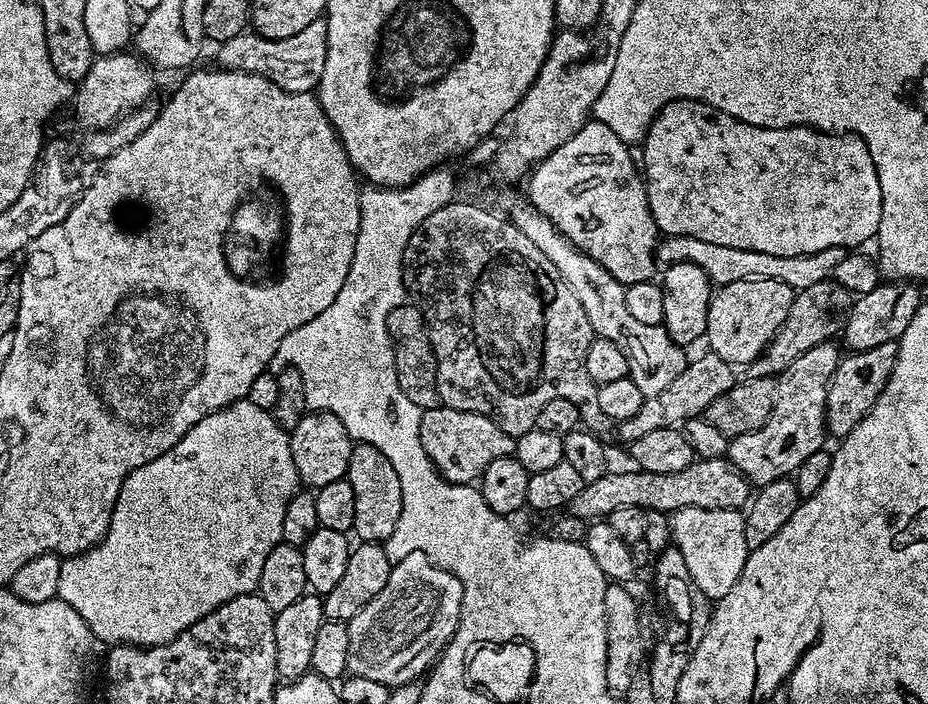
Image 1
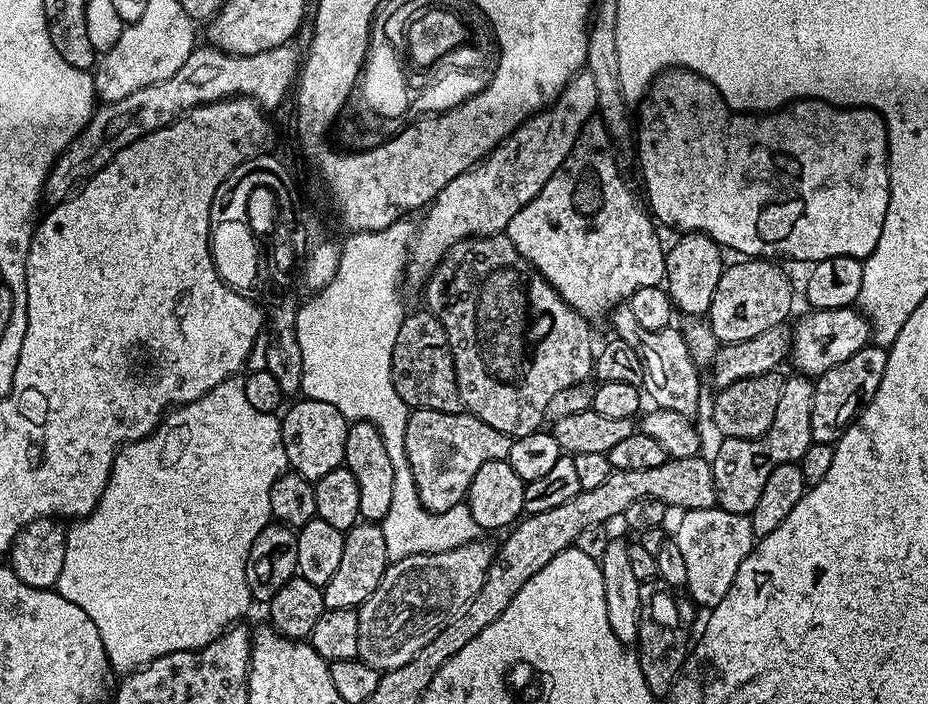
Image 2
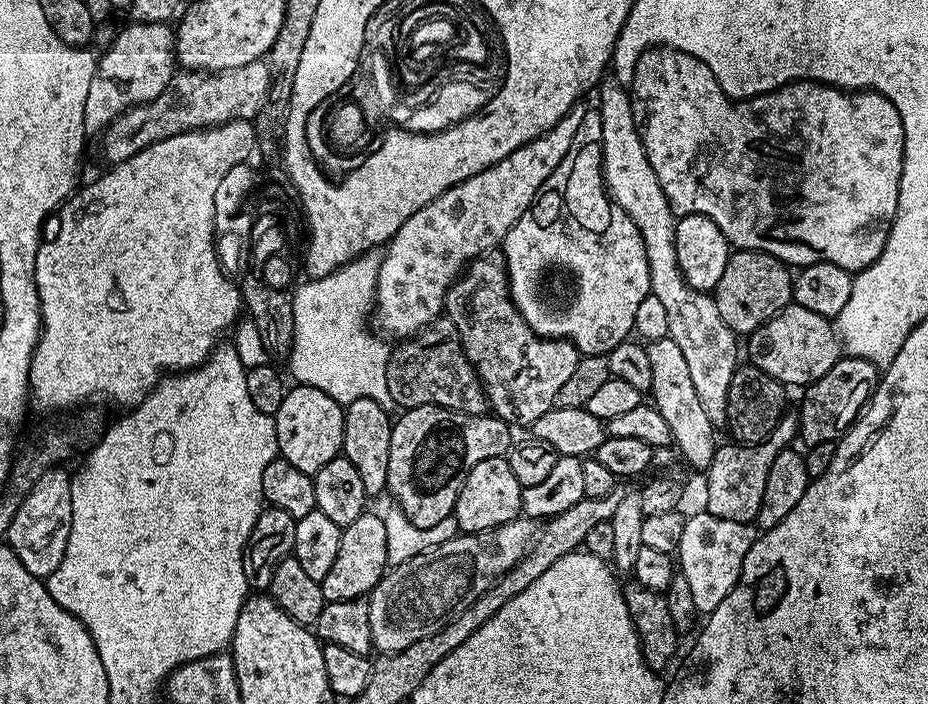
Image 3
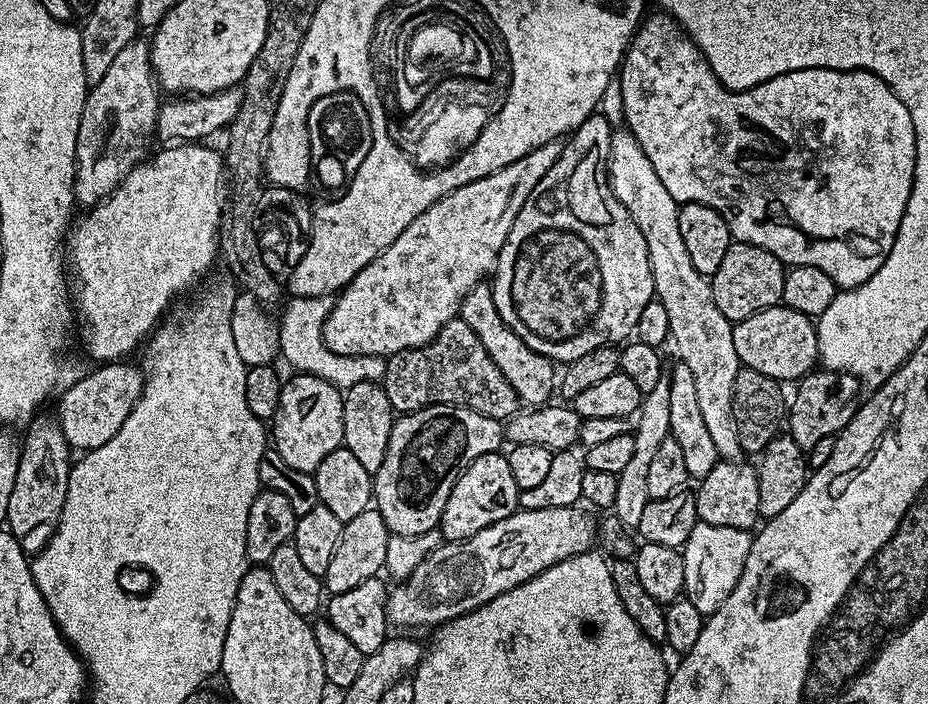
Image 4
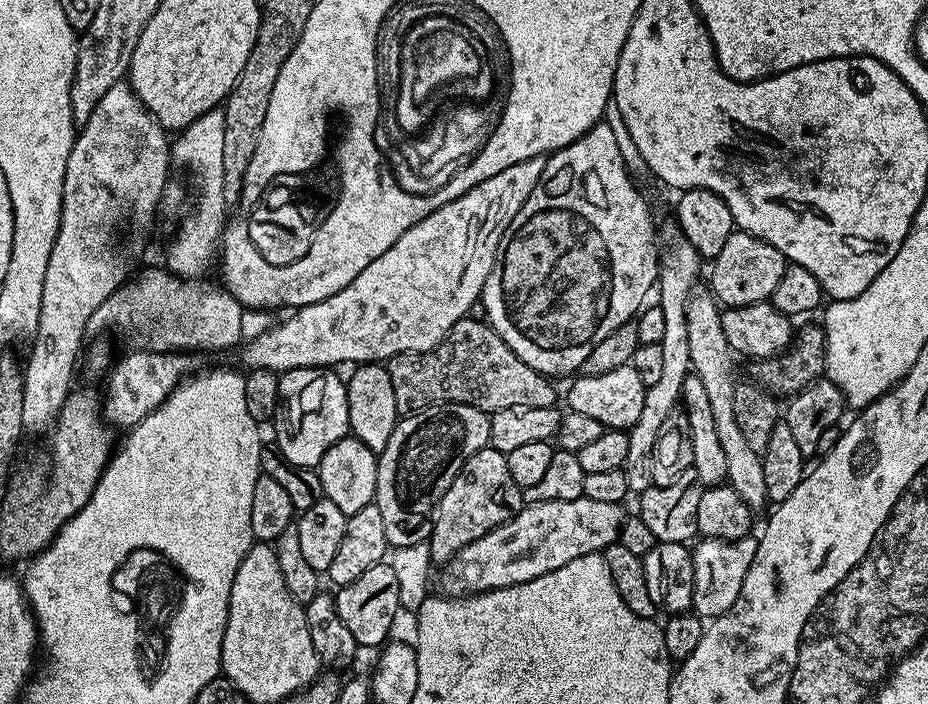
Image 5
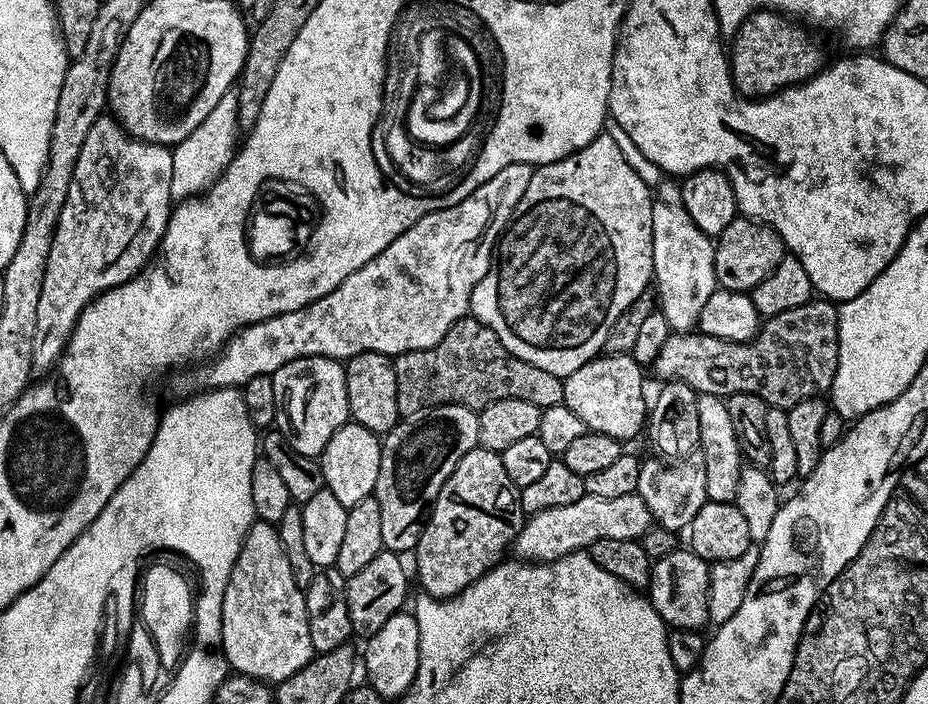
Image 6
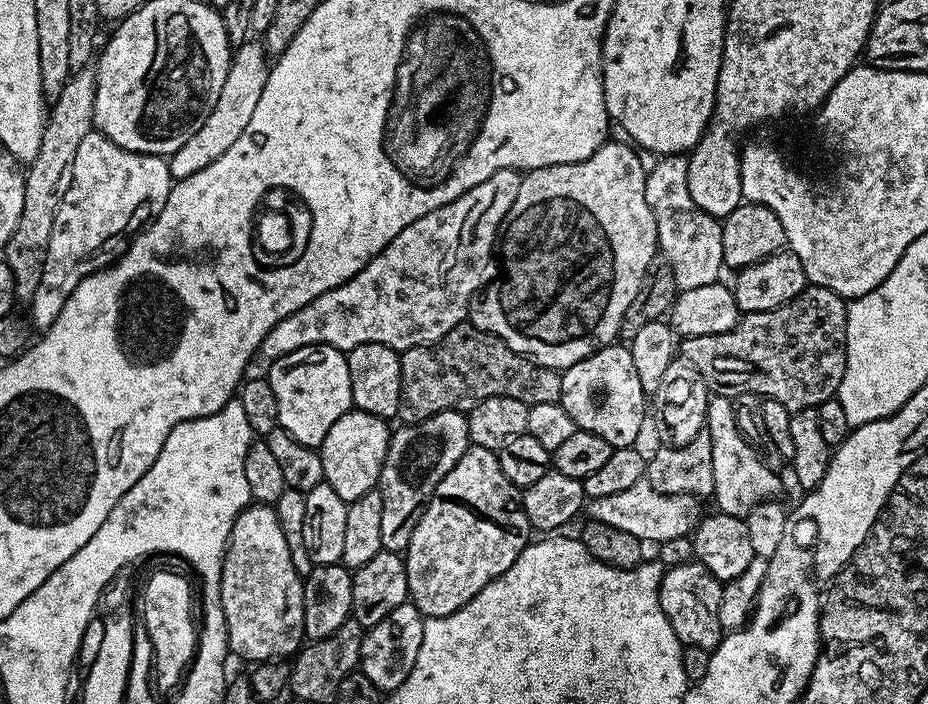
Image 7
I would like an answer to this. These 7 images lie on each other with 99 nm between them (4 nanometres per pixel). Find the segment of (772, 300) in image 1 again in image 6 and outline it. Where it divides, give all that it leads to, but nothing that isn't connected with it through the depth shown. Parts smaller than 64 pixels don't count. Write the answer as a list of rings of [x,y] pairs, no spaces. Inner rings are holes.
[[[737,215],[735,220],[722,230],[722,234],[715,237],[716,253],[714,254],[714,270],[719,287],[731,292],[751,293],[782,262],[786,254],[784,240],[769,224],[762,224],[759,220],[750,220],[747,216]]]

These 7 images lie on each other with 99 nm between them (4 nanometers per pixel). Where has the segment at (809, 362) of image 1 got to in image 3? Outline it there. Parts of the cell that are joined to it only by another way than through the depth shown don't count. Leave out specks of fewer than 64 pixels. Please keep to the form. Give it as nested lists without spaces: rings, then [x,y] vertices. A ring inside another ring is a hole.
[[[786,412],[765,440],[756,444],[721,443],[716,449],[710,466],[704,472],[706,476],[705,511],[714,514],[715,517],[729,519],[730,522],[753,523],[758,510],[761,509],[762,493],[766,488],[771,463],[782,449],[789,447],[797,439],[798,435],[799,415]]]

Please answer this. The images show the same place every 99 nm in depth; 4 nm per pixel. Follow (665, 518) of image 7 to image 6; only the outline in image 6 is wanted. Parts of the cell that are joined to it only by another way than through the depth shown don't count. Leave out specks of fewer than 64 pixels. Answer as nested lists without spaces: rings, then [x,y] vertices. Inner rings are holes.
[[[636,492],[622,494],[622,498],[594,498],[585,494],[570,506],[556,506],[554,510],[533,512],[527,517],[514,541],[514,552],[524,562],[547,562],[564,556],[583,553],[598,538],[626,538],[640,540],[653,527],[654,519],[646,503]]]

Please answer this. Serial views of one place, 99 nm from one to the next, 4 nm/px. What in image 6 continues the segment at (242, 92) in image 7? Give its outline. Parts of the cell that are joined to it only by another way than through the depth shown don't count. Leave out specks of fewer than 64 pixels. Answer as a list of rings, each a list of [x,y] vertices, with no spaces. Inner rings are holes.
[[[235,91],[222,94],[214,110],[206,114],[206,119],[191,134],[186,134],[182,142],[178,142],[172,148],[174,174],[170,174],[170,194],[173,201],[190,200],[212,187],[216,179],[226,170],[226,166],[230,166],[236,154],[238,137],[241,132],[242,129],[238,122],[238,98]],[[236,135],[238,135],[237,140]]]

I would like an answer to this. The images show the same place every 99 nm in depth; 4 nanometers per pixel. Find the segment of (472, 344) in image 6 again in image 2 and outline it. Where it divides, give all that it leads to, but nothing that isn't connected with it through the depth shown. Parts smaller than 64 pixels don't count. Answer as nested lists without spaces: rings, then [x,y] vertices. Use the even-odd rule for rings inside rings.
[[[409,311],[398,330],[392,351],[392,381],[394,390],[409,409],[425,408],[439,412],[459,412],[462,405],[456,389],[454,358],[442,322],[432,312]]]

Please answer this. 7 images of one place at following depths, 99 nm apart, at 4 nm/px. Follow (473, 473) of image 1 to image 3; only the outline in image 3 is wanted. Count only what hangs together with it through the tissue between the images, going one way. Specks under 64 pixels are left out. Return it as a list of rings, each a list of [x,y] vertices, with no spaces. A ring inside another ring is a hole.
[[[423,404],[401,411],[395,417],[390,434],[390,470],[387,491],[392,492],[395,507],[401,508],[417,530],[438,526],[456,511],[458,494],[466,474],[486,458],[507,457],[514,443],[513,429],[495,414],[471,416]]]

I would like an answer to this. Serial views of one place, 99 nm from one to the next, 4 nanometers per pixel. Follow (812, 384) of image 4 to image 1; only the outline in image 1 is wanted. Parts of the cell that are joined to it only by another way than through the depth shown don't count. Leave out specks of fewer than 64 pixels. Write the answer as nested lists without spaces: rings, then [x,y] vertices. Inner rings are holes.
[[[895,340],[882,342],[882,346],[874,346],[874,350],[865,352],[849,351],[840,360],[828,384],[828,393],[825,402],[825,426],[827,435],[834,438],[843,438],[866,418],[866,414],[878,402],[878,394],[886,386],[890,374],[894,370],[894,362],[898,358],[898,343]]]

